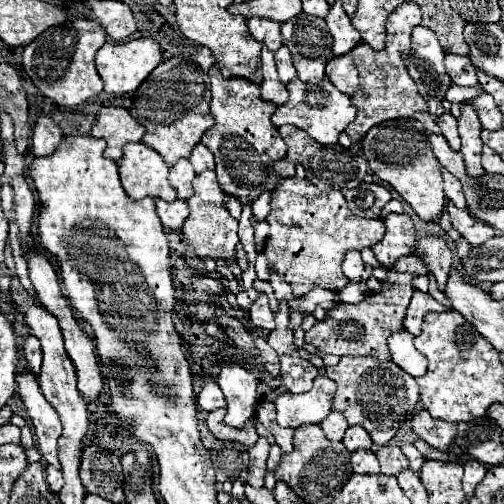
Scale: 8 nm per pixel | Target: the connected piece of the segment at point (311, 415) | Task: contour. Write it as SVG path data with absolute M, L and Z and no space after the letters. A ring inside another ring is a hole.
M318 374L314 378L314 388L306 394L284 392L276 400L276 422L282 428L298 428L302 424L320 424L332 410L332 398L336 384Z

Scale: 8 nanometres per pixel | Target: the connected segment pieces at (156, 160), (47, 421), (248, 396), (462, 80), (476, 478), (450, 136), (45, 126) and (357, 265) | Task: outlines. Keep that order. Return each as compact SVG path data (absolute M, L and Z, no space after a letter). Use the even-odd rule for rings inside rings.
M130 142L122 150L124 154L118 162L118 170L122 186L130 198L142 200L150 196L166 202L176 200L174 188L168 184L168 166L158 152L142 142Z
M22 370L20 376L16 376L16 392L24 402L24 408L32 420L34 436L38 440L38 448L42 452L42 458L52 464L54 468L60 468L58 462L58 438L62 434L62 424L56 414L56 410L44 400L38 380L32 370Z
M226 364L216 382L220 384L228 402L228 414L224 422L232 428L242 428L244 422L254 416L258 404L256 376L238 364Z
M446 54L446 72L458 86L478 86L476 68L470 64L468 56Z
M468 460L464 464L464 492L466 498L474 496L474 488L478 486L478 482L486 476L486 466L480 464L478 460Z
M444 112L440 116L440 120L438 120L438 126L442 130L442 136L448 140L450 148L458 152L460 150L460 136L458 136L458 122L456 122L456 118L450 112Z
M40 116L32 134L32 152L34 156L48 156L56 150L62 140L62 130L50 116Z
M358 250L346 252L344 262L342 262L342 270L344 270L344 274L346 274L348 280L354 280L354 282L360 280L360 276L362 276L362 272L364 272L364 262L362 262Z

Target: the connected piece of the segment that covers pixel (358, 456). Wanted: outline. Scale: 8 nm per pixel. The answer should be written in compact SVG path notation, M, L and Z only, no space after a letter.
M358 450L350 456L350 464L352 464L352 470L358 474L380 474L380 464L374 452Z

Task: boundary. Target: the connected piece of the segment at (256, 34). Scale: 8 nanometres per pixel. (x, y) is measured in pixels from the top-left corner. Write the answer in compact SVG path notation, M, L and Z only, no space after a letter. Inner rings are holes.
M250 18L248 20L250 34L256 42L264 44L270 52L276 52L282 46L282 36L280 36L280 24L274 20L266 18Z

